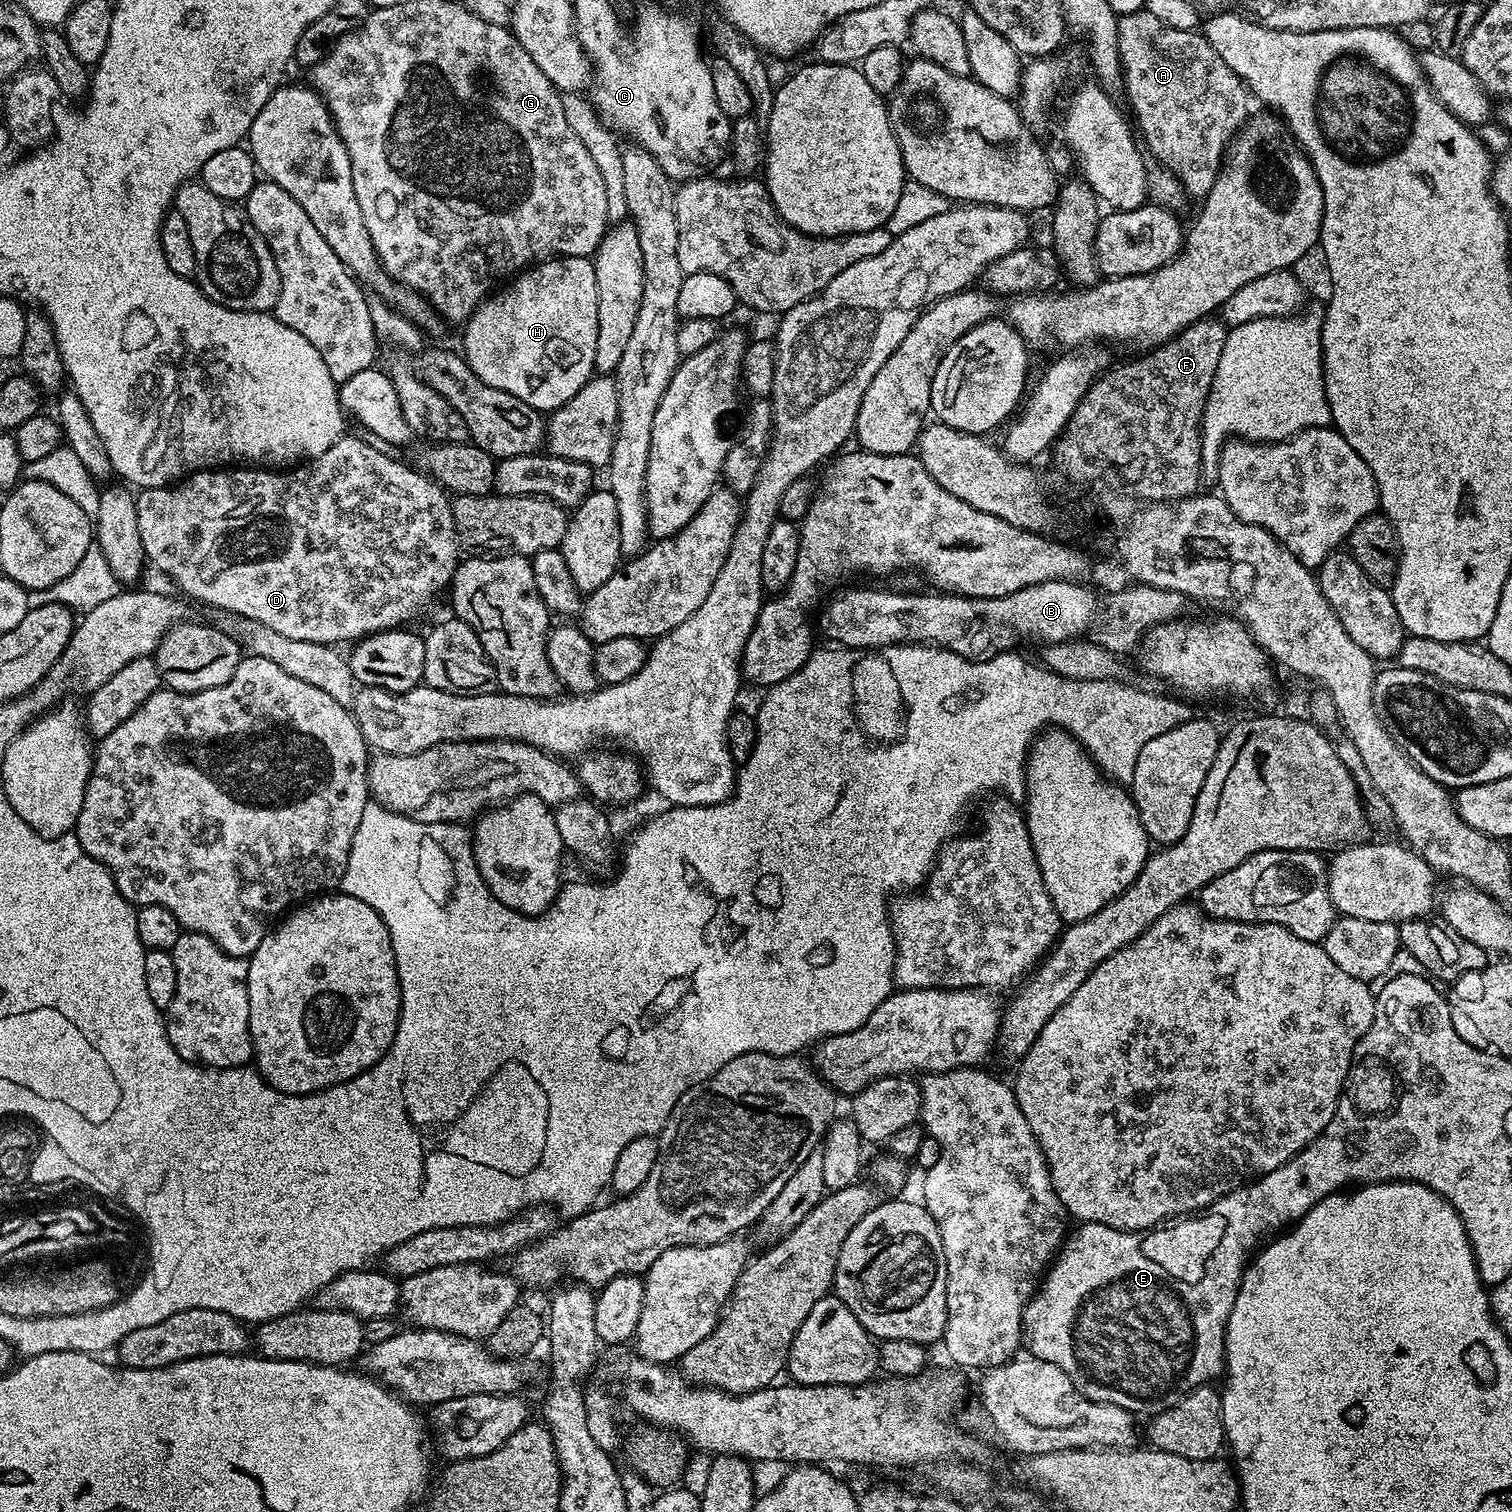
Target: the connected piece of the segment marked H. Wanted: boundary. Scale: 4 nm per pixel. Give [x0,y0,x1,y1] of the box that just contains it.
[462,256,598,414]

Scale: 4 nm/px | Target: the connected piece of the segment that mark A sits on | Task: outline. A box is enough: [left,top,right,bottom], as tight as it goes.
[1116,10,1250,197]

